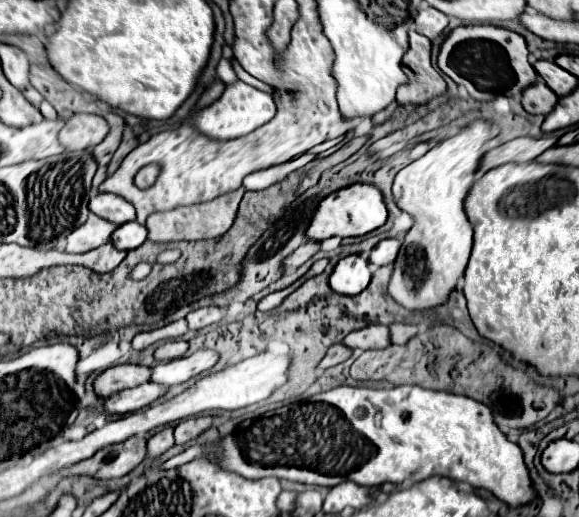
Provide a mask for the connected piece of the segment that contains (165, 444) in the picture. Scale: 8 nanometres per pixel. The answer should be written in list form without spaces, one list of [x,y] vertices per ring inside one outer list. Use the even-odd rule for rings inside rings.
[[[167,425],[165,429],[161,429],[159,433],[155,433],[155,435],[151,437],[151,445],[149,445],[149,455],[151,455],[151,459],[163,455],[169,447],[173,447],[173,427]]]

